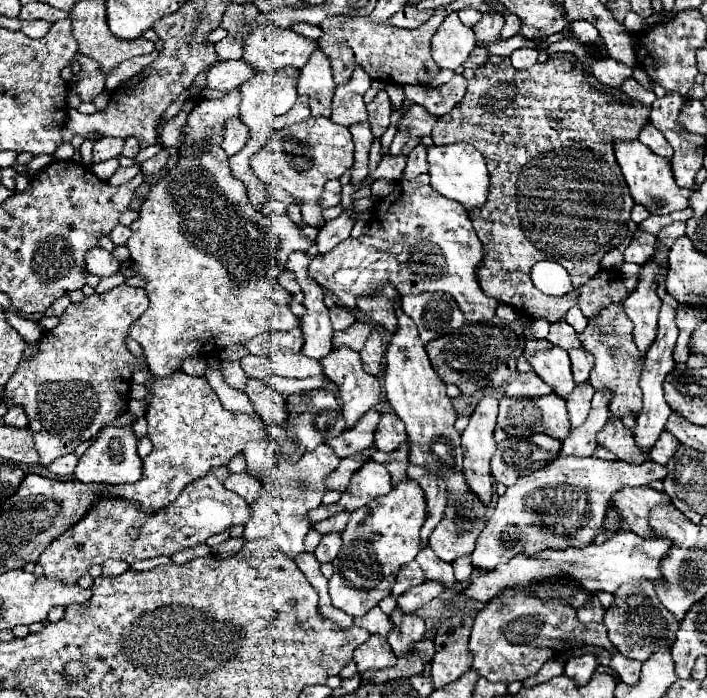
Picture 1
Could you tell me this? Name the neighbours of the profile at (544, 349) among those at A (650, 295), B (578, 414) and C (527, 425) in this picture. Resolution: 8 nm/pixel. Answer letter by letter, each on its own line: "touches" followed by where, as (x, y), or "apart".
A: apart
B: touches (571, 391)
C: touches (559, 395)

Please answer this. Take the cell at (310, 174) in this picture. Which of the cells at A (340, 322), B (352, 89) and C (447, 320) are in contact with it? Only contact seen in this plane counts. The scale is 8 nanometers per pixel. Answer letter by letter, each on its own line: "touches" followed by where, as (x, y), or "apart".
A: apart
B: touches (337, 123)
C: apart

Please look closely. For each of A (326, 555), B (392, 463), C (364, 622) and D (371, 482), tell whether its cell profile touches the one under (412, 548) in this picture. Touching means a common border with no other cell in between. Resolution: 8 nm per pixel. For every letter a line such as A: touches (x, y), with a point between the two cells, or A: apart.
A: touches (340, 547)
B: touches (400, 481)
C: touches (366, 612)
D: touches (371, 501)

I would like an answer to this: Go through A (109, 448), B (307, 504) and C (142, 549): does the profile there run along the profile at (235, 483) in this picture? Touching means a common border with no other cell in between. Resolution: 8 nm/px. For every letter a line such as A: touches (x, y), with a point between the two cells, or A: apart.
A: apart
B: touches (260, 481)
C: touches (234, 492)

